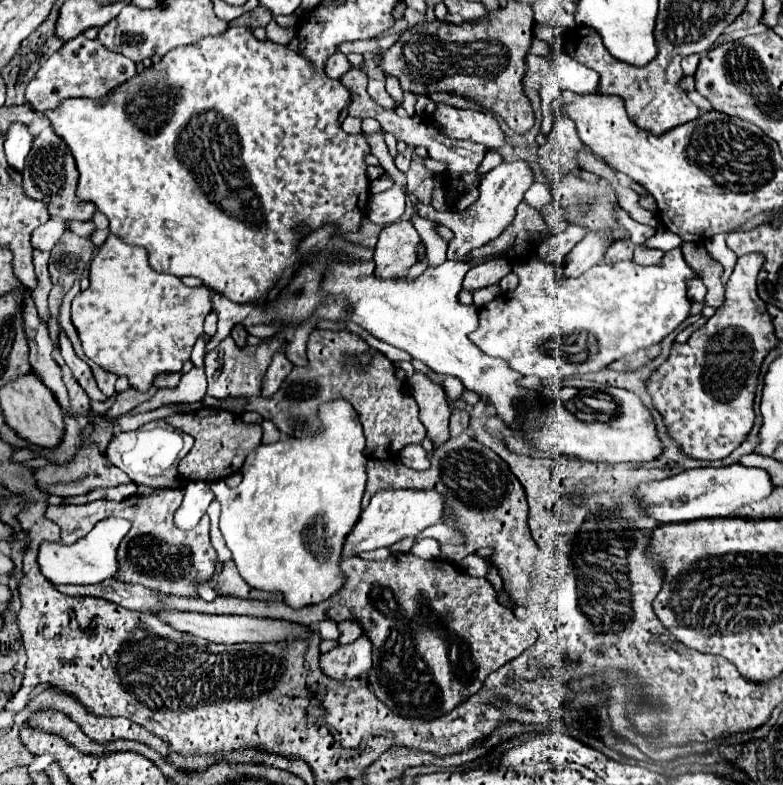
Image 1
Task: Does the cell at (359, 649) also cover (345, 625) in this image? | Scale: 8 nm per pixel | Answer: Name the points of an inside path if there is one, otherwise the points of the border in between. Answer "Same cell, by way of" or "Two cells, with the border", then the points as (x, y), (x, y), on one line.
Two cells, with the border (337, 644), (351, 644), (352, 642), (354, 642), (354, 640), (357, 640), (360, 637), (361, 633), (363, 633)

